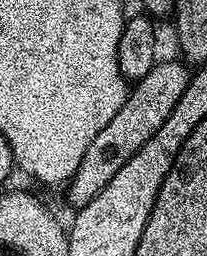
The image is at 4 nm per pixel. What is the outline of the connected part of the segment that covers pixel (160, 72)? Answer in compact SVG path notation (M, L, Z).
M157 60L149 73L131 86L118 115L114 115L114 119L110 119L110 123L106 123L98 135L94 135L94 143L90 143L82 163L78 163L76 173L66 185L68 201L73 207L90 203L90 199L94 199L94 195L98 195L98 191L102 191L102 187L106 187L106 183L110 183L118 171L122 171L127 161L134 159L142 143L146 143L146 139L153 137L158 127L166 123L170 111L174 111L174 103L182 99L182 91L186 91L190 80L189 66L180 61Z

